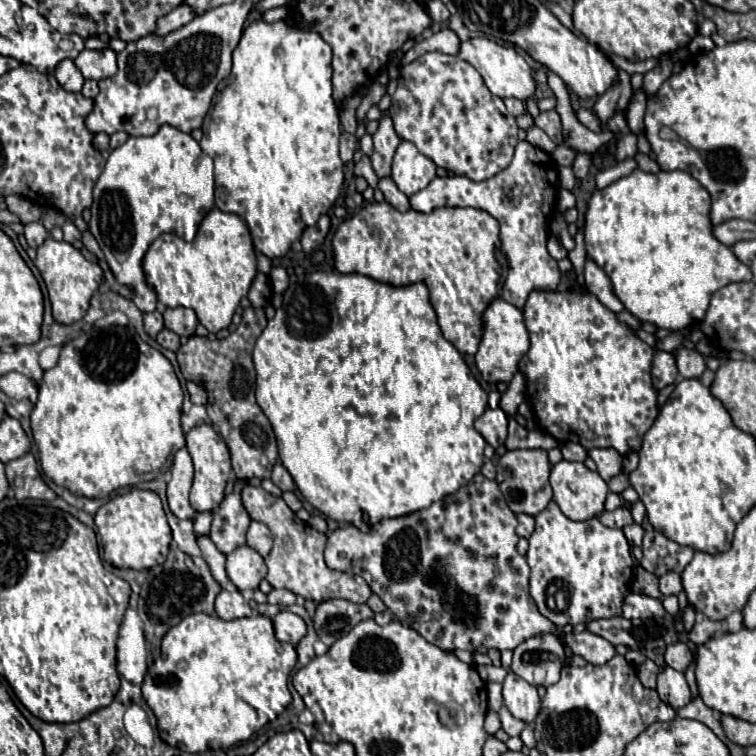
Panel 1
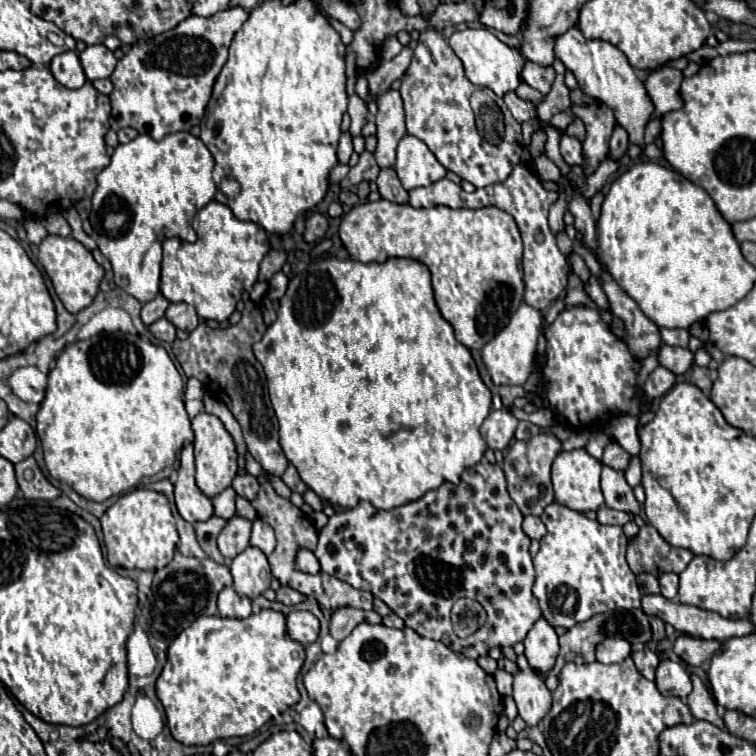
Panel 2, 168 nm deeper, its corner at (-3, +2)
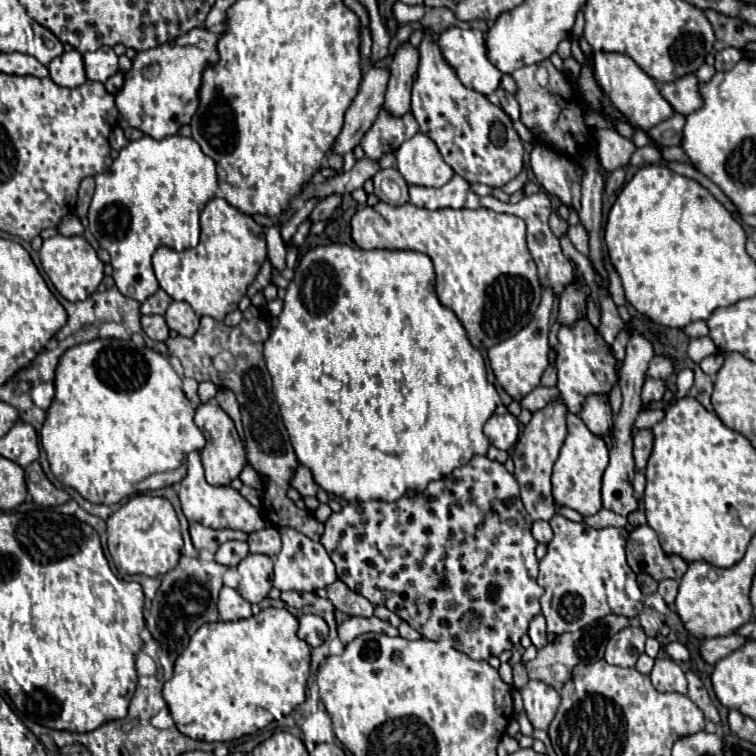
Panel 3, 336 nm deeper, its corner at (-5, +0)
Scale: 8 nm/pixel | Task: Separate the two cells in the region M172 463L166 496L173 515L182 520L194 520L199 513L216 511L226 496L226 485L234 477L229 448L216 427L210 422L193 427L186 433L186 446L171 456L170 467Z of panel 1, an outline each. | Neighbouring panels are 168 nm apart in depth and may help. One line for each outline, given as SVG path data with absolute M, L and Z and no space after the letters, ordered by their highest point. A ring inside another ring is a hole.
M210 422L197 424L186 433L185 448L190 453L194 466L194 481L190 489L191 505L197 514L205 511L214 512L226 496L226 485L234 477L229 448L216 427Z
M185 447L178 449L171 456L170 467L172 463L171 480L168 477L166 488L168 506L178 519L194 520L198 515L190 502L190 489L192 481L194 481L194 466L188 450Z

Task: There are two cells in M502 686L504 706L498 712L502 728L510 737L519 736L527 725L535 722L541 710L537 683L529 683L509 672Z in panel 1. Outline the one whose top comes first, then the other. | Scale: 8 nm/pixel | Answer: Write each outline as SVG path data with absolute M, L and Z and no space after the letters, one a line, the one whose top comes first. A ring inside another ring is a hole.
M509 672L502 682L504 706L511 715L526 725L532 724L541 710L541 698L537 693L537 683L529 683Z
M506 706L501 707L498 715L499 719L501 720L503 730L506 731L507 735L510 735L510 737L519 736L519 734L527 726L525 723L523 723L523 721L513 717Z

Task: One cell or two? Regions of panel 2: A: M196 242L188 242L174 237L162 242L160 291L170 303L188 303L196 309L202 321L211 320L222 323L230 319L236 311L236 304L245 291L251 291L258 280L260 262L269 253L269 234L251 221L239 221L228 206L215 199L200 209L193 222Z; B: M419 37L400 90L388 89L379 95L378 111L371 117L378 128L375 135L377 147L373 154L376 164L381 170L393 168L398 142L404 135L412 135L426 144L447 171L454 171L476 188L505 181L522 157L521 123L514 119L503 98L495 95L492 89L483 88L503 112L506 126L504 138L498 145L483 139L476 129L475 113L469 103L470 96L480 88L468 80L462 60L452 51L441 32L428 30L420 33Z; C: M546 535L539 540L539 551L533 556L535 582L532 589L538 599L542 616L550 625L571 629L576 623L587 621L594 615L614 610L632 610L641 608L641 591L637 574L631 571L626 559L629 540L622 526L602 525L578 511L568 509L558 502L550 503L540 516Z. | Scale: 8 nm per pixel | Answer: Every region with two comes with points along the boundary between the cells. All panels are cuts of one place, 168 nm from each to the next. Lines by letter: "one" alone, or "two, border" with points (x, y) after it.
A: one
B: two, border (399, 91), (404, 113), (407, 134)
C: one

